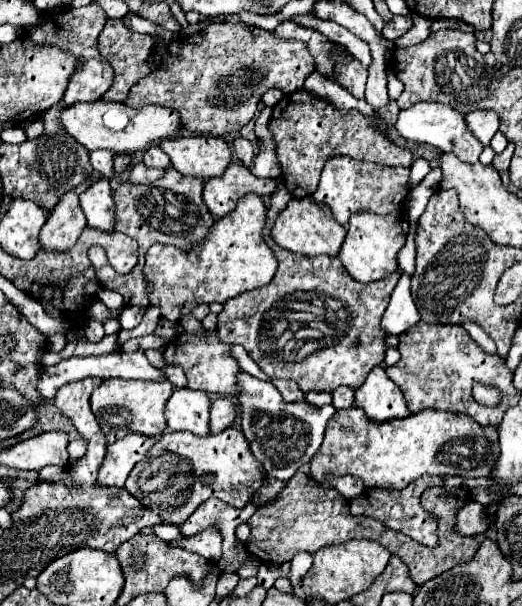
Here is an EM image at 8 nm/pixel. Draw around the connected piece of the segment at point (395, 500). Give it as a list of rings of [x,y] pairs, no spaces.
[[[420,477],[416,481],[412,481],[412,485],[404,487],[404,489],[394,489],[394,491],[384,491],[384,489],[374,489],[374,491],[366,491],[364,495],[356,497],[350,501],[350,513],[352,515],[366,515],[366,517],[374,517],[378,521],[382,521],[386,527],[396,529],[406,533],[408,537],[434,547],[438,543],[437,520],[436,518],[424,510],[420,502],[422,491],[426,487],[434,487],[440,485],[442,479],[440,477]]]

